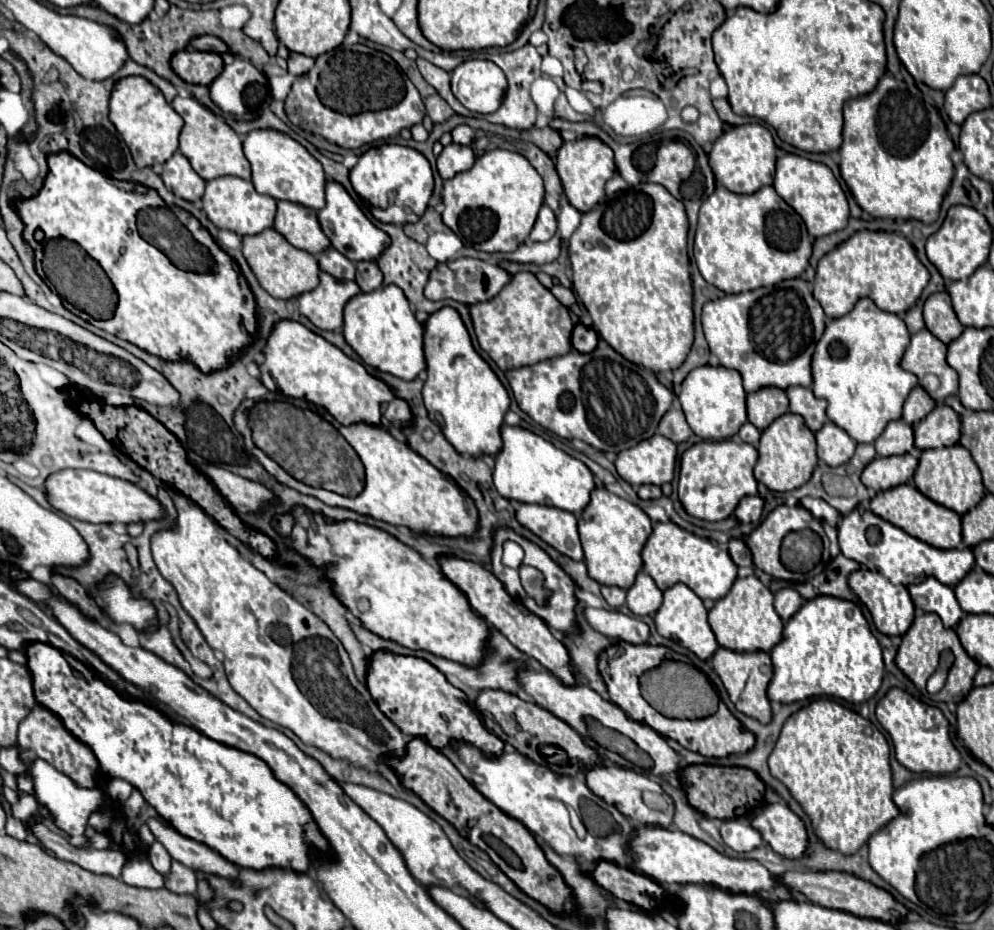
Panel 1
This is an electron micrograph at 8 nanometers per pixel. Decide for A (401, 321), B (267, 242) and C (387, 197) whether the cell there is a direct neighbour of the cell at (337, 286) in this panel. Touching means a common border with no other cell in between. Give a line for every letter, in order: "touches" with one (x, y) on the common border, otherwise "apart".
A: touches (343, 310)
B: touches (311, 289)
C: apart

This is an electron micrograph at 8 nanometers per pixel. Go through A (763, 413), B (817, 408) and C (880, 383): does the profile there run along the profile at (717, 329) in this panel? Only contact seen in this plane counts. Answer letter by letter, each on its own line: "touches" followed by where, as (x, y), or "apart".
A: touches (765, 387)
B: touches (798, 385)
C: touches (813, 353)

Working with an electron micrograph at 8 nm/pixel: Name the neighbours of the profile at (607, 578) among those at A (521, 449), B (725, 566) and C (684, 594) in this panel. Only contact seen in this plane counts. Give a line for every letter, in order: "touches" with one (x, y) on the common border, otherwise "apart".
A: touches (588, 502)
B: touches (643, 545)
C: apart

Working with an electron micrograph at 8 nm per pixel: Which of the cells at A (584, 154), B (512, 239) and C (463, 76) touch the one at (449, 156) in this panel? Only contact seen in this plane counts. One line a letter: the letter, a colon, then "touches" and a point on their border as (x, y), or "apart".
A: apart
B: touches (462, 171)
C: apart

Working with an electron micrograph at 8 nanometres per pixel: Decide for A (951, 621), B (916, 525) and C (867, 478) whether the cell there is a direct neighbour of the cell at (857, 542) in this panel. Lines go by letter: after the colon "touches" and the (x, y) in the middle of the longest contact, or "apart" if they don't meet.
A: touches (931, 576)
B: touches (910, 534)
C: apart

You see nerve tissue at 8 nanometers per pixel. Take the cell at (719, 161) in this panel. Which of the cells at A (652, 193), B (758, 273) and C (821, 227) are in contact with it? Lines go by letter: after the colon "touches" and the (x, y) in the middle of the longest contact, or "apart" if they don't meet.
A: apart
B: touches (742, 193)
C: touches (775, 168)

